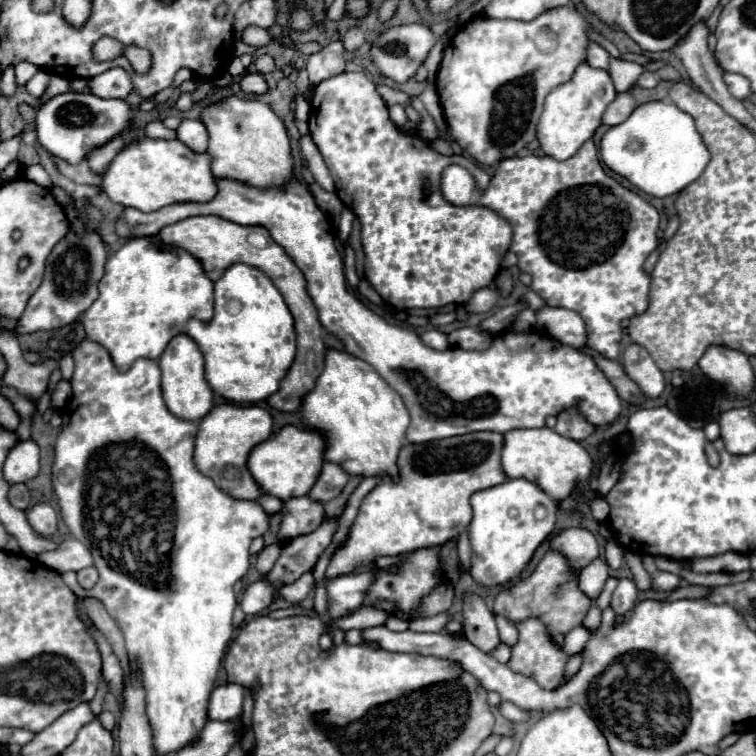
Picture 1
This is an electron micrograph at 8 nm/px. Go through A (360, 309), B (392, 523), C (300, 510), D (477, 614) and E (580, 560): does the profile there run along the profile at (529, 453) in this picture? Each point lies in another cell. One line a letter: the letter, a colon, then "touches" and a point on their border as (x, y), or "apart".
A: touches (524, 428)
B: touches (500, 458)
C: apart
D: apart
E: apart

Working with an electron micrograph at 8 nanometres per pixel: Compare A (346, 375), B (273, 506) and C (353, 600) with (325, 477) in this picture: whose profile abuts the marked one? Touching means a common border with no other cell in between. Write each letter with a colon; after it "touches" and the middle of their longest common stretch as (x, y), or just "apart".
A: touches (339, 466)
B: apart
C: apart

